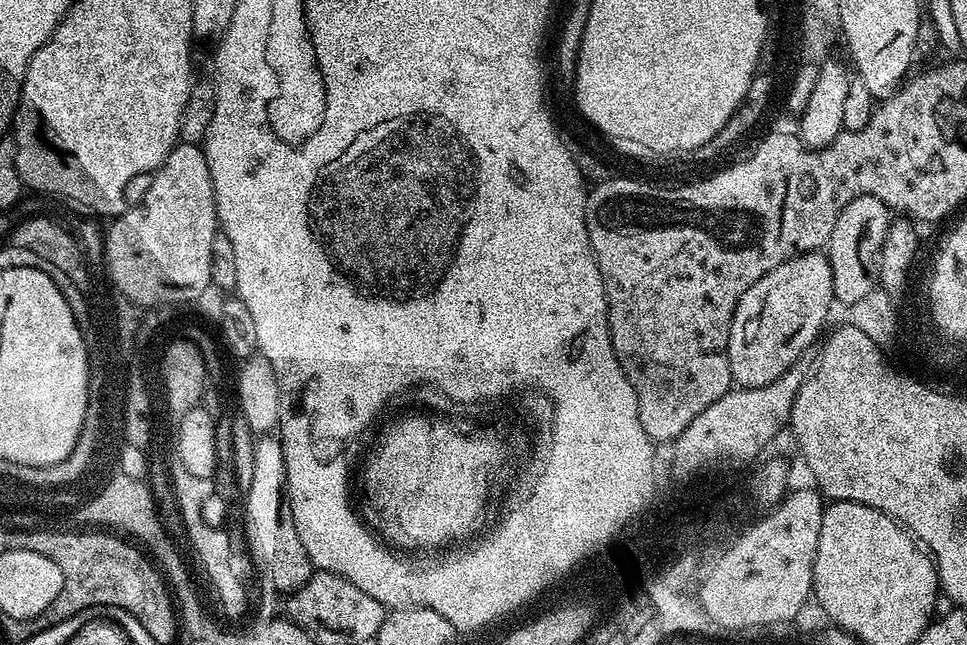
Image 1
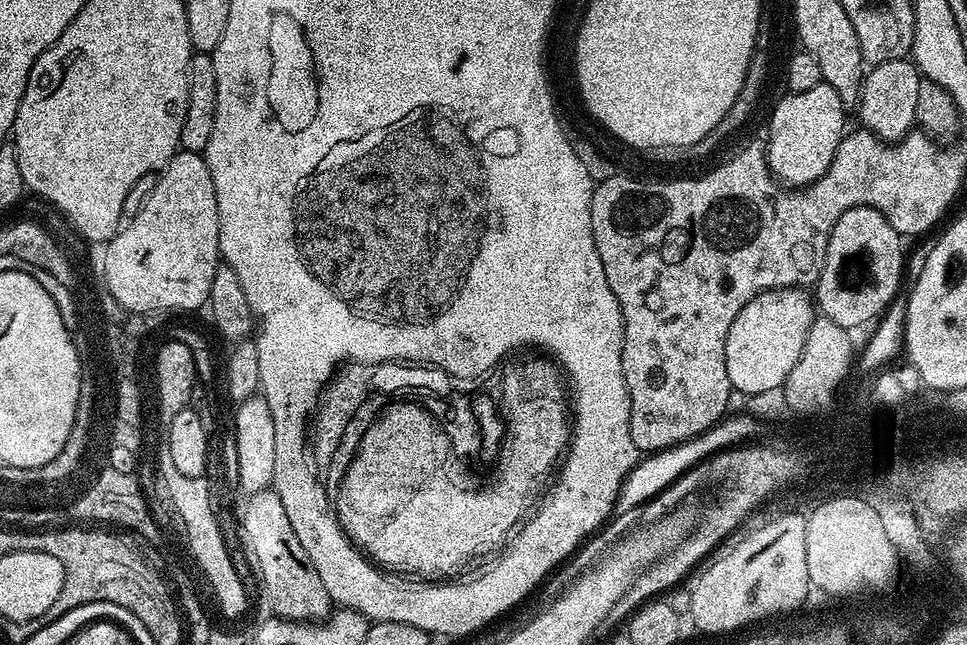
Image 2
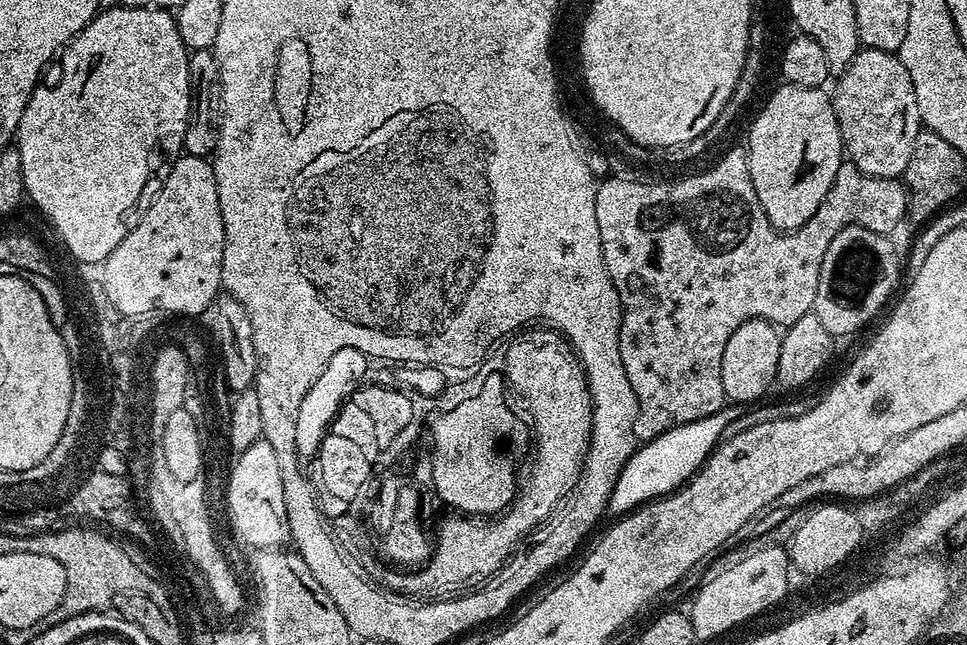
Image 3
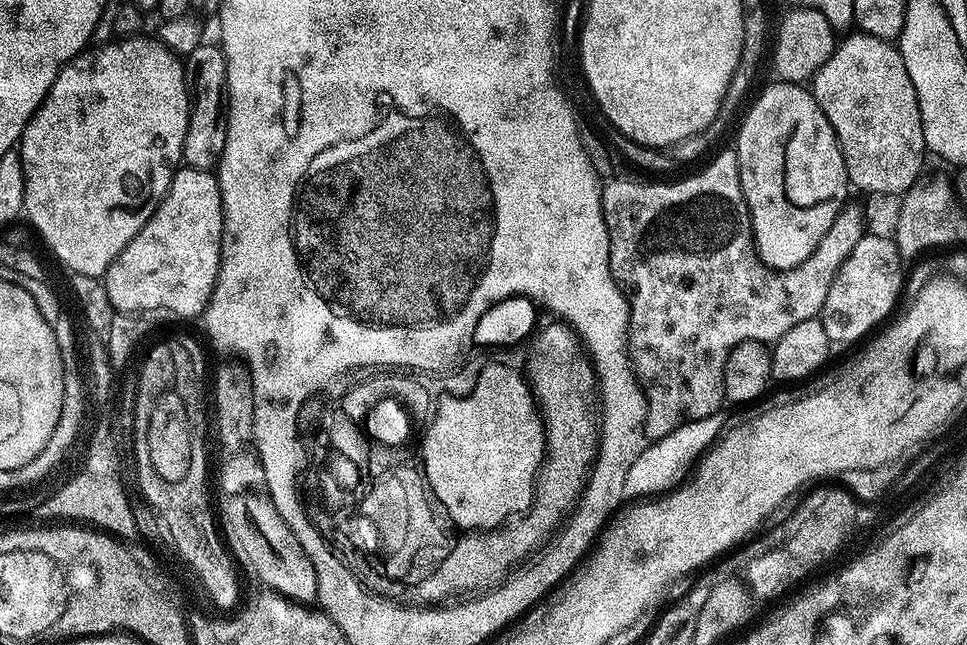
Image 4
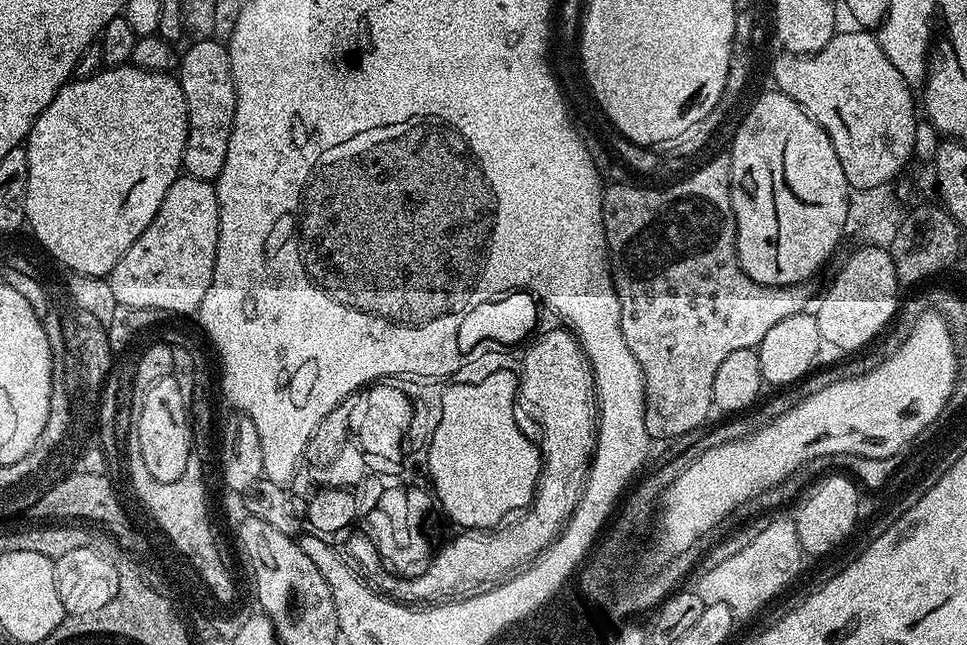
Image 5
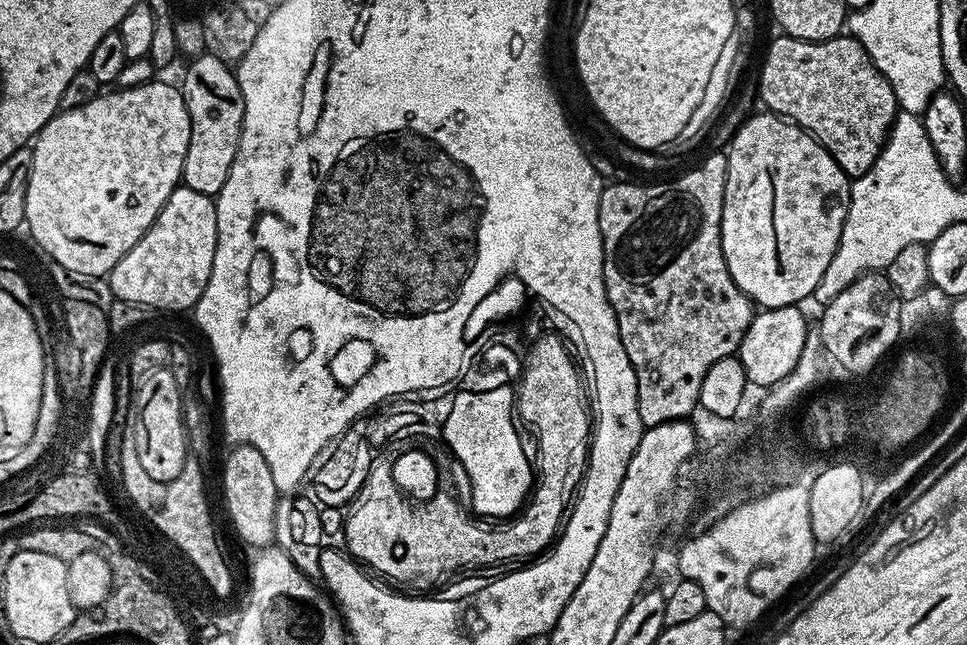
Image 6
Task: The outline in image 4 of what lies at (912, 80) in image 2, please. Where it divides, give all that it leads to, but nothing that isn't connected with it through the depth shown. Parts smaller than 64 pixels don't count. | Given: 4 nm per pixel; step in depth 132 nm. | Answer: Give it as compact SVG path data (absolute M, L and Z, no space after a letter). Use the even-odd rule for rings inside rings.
M859 30L848 35L852 34L837 43L831 58L812 77L810 91L822 114L826 114L840 144L849 185L864 192L877 192L874 194L880 198L896 198L918 183L920 171L924 168L926 149L918 94L914 82L910 82L910 73L906 70L906 62L902 62L900 49L893 41L874 38Z

